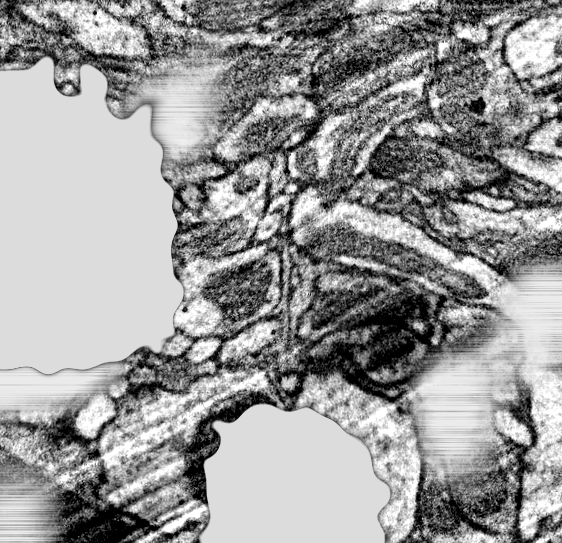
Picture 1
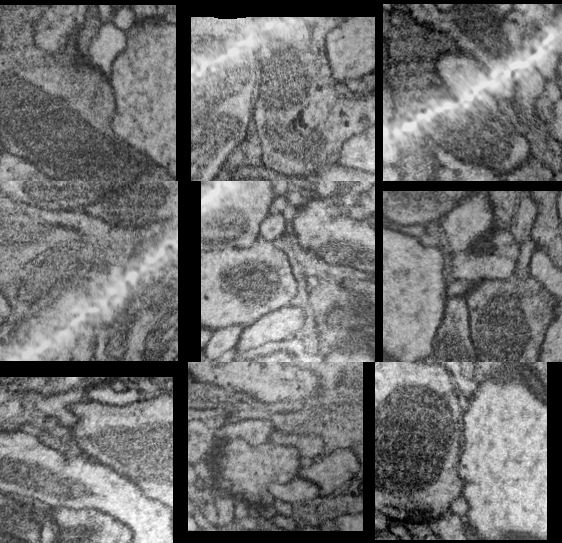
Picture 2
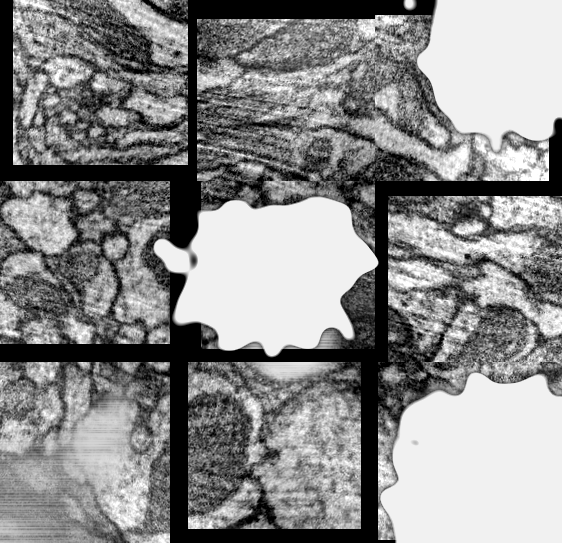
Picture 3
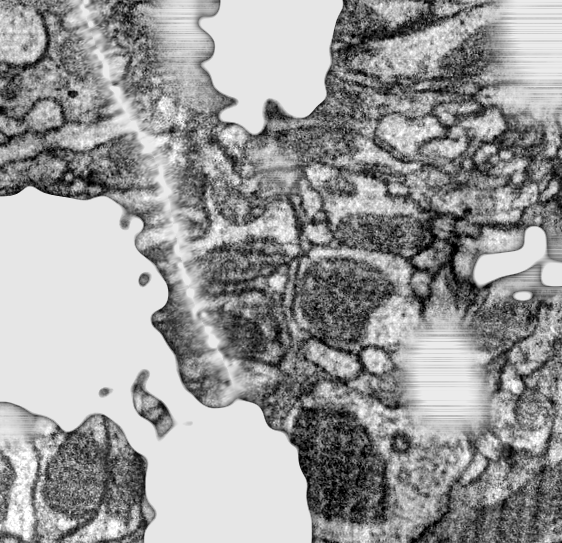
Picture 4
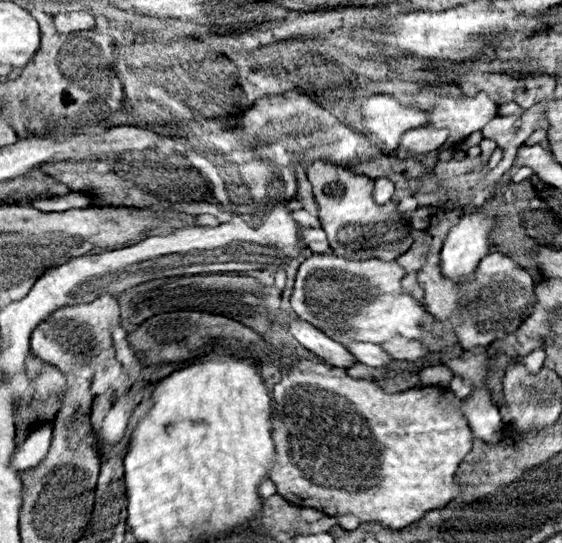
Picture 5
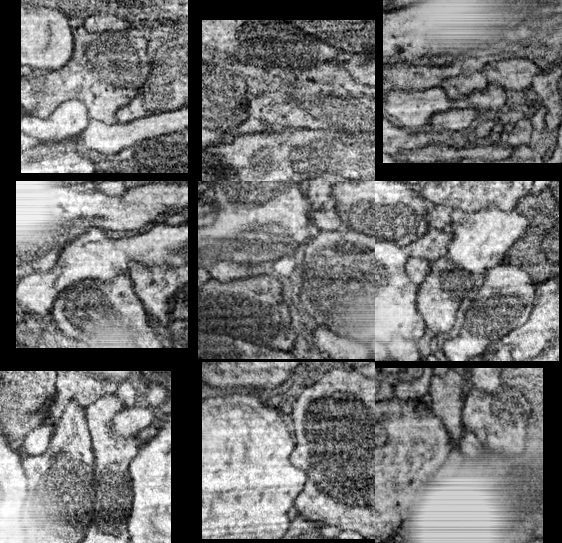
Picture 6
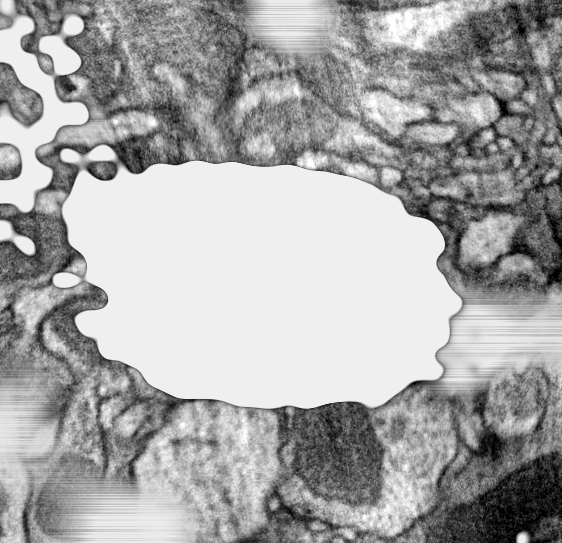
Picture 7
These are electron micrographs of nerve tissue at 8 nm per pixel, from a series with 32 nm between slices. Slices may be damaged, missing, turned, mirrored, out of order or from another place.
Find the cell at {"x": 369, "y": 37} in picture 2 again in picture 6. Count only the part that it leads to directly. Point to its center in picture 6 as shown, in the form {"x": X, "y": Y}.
{"x": 34, "y": 37}

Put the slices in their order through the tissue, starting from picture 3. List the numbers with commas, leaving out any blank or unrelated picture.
3, 6, 4, 7, 5, 1, 2

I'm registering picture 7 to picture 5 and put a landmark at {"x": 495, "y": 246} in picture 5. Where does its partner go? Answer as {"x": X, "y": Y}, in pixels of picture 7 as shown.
{"x": 518, "y": 246}

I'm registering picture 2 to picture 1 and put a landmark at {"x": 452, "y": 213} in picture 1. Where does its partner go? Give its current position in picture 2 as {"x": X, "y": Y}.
{"x": 70, "y": 417}

